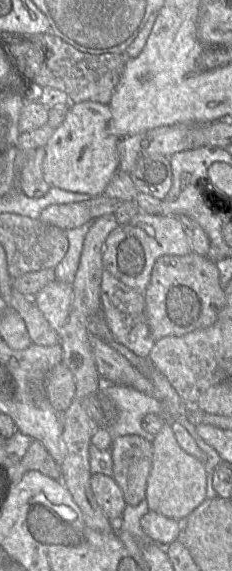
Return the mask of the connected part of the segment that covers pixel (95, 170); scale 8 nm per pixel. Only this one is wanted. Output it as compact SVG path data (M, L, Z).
M91 101L70 103L64 121L54 130L45 145L42 172L50 188L84 193L92 197L104 194L108 183L119 169L118 144L121 138L111 132L110 119L108 104Z

